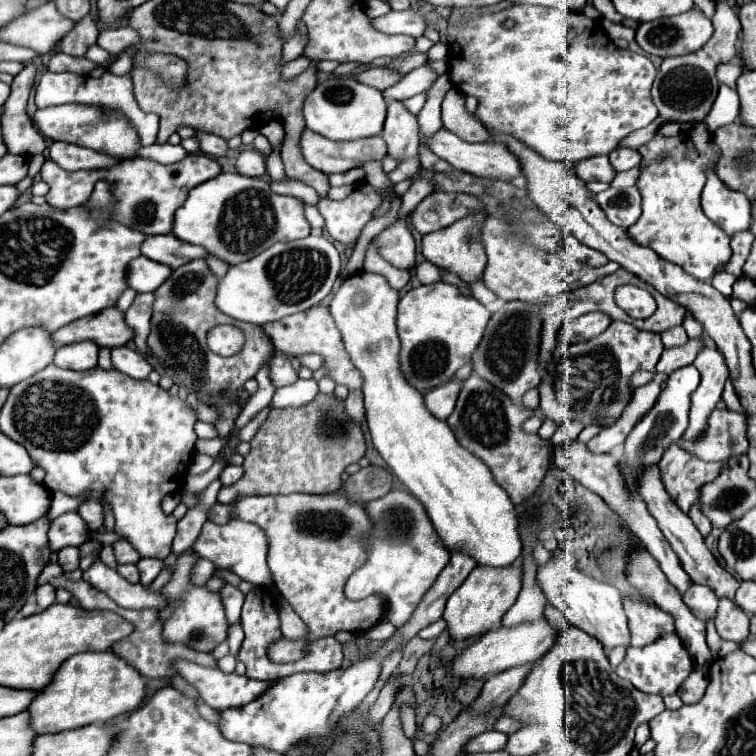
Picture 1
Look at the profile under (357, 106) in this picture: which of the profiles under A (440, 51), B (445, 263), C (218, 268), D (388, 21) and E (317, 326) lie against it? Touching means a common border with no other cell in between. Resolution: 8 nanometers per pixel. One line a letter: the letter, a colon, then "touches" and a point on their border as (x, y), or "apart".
A: apart
B: apart
C: apart
D: apart
E: apart

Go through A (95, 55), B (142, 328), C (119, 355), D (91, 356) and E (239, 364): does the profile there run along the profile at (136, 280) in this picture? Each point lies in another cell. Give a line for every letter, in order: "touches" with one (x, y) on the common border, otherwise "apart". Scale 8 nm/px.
A: apart
B: touches (144, 292)
C: apart
D: apart
E: touches (163, 282)

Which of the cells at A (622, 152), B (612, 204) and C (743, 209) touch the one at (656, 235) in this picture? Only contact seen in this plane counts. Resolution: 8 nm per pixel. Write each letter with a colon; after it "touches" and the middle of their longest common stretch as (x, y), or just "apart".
A: touches (640, 155)
B: touches (641, 206)
C: touches (703, 210)

